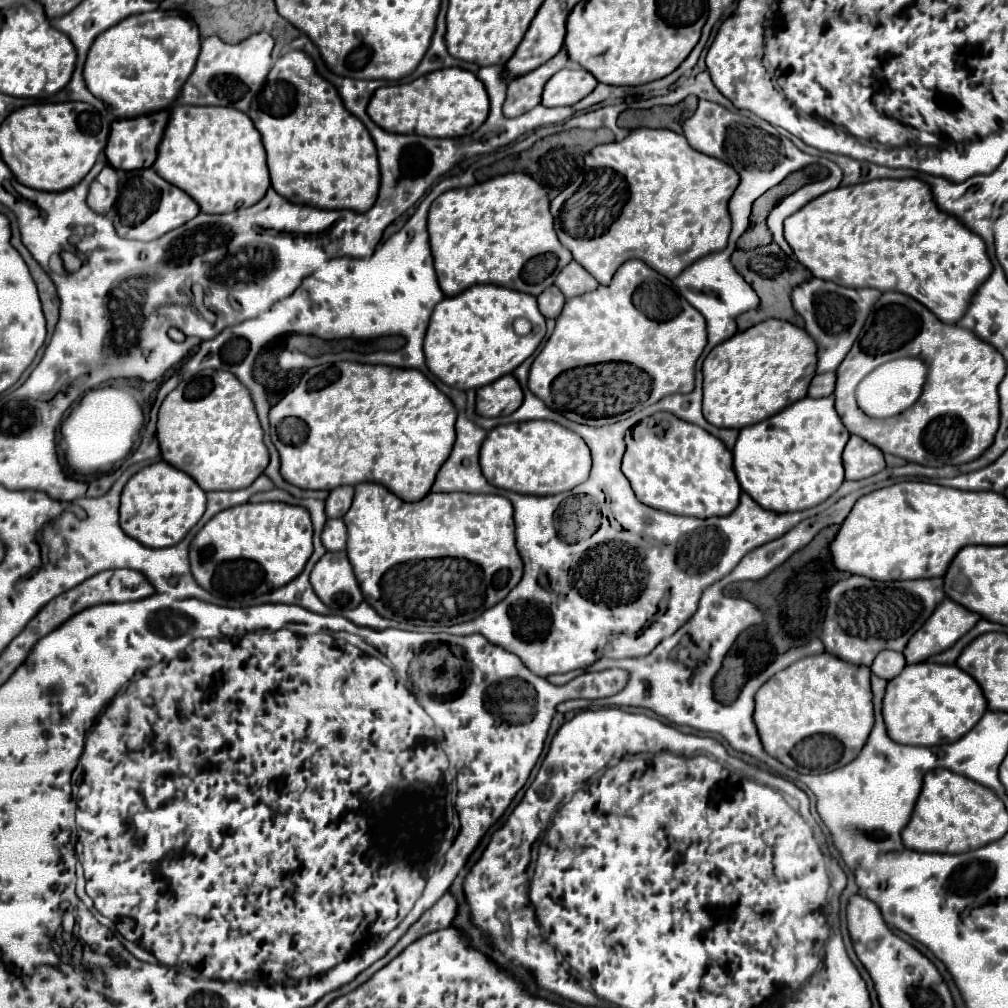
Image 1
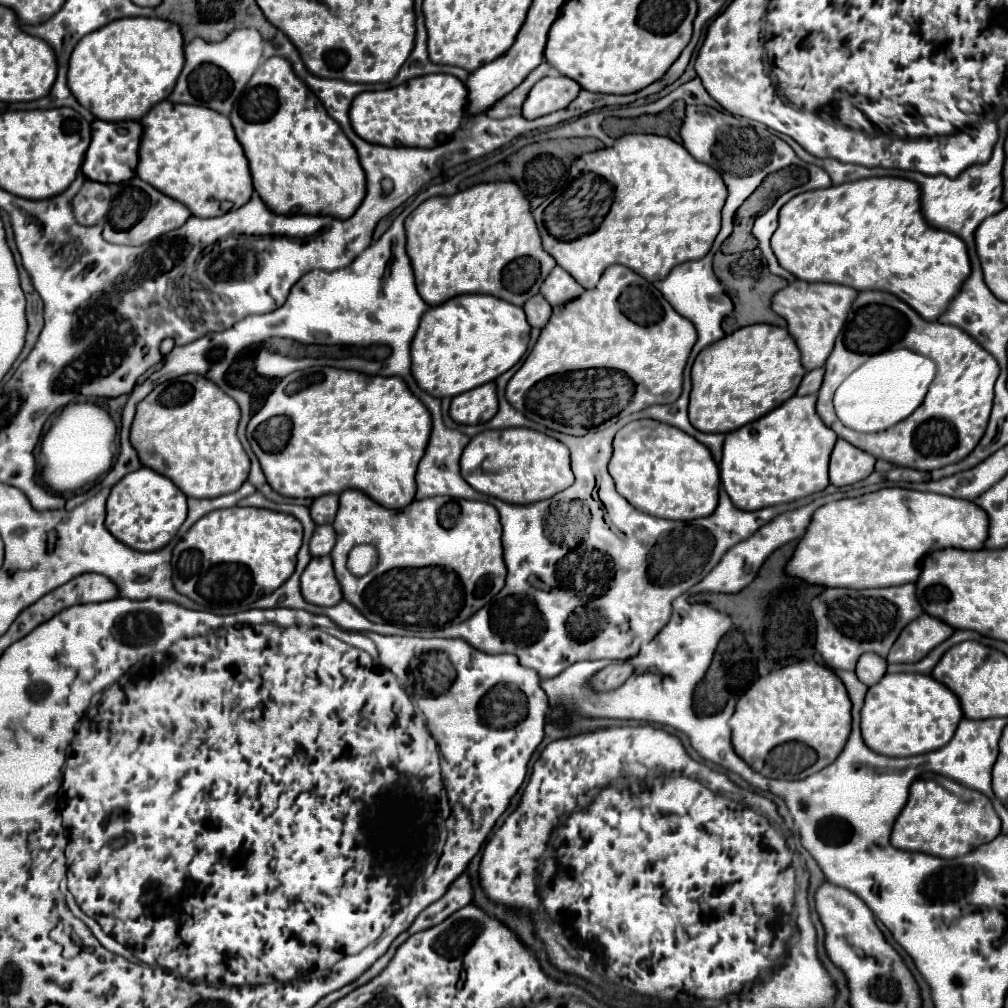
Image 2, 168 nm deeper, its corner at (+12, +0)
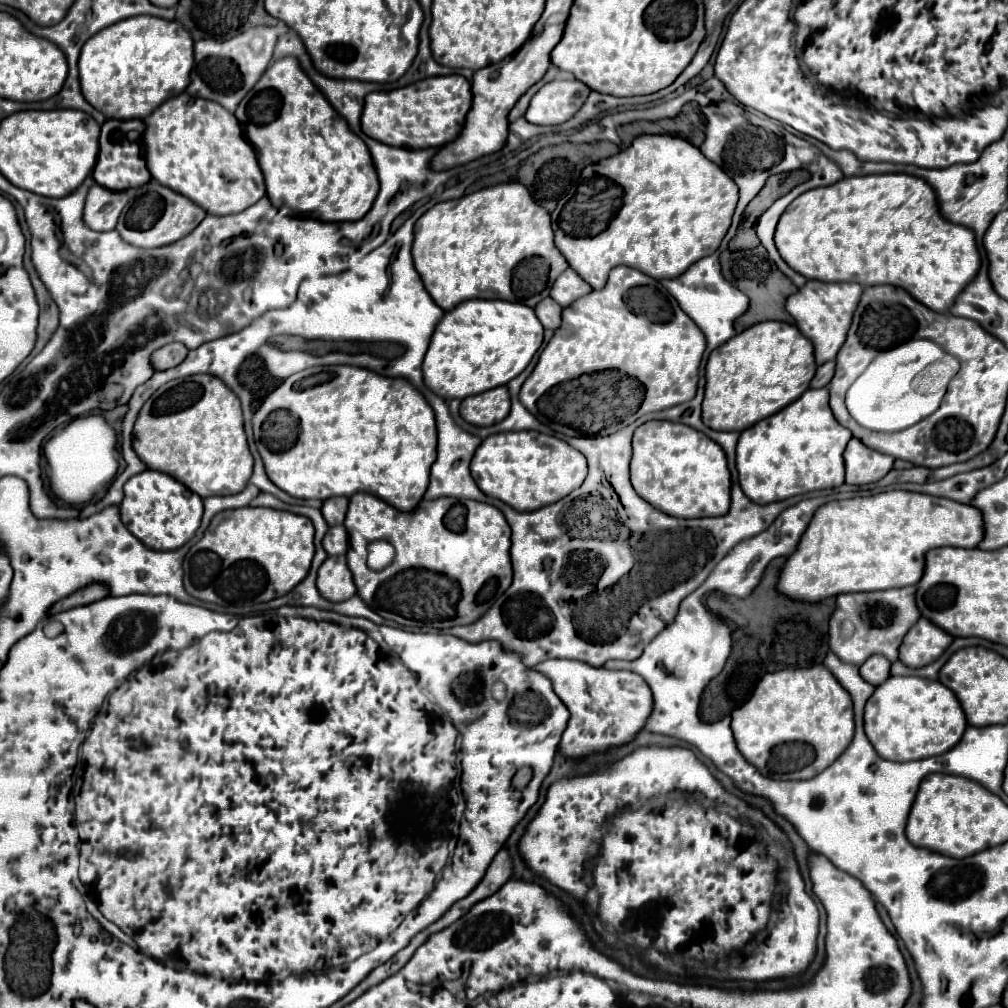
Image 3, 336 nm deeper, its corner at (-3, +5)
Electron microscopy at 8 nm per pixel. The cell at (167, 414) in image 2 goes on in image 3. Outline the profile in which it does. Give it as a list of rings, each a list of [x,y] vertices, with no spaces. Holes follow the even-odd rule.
[[[191,375],[185,379],[175,379],[159,387],[141,407],[133,425],[133,449],[137,457],[147,465],[147,469],[167,473],[187,485],[199,497],[211,495],[235,495],[239,493],[251,473],[253,457],[249,453],[247,435],[243,431],[241,403],[235,393],[213,375]]]

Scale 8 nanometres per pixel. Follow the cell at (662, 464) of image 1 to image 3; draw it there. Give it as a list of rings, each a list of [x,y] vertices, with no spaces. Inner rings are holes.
[[[647,421],[633,435],[631,485],[655,509],[691,519],[729,511],[731,475],[723,449],[707,435],[673,421]]]

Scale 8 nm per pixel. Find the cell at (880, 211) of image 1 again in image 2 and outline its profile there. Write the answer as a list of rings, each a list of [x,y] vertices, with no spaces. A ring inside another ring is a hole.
[[[894,176],[864,178],[864,180],[846,182],[846,184],[830,186],[830,188],[824,188],[824,190],[810,190],[810,192],[794,196],[780,210],[778,230],[772,236],[772,250],[774,250],[780,266],[786,268],[788,272],[792,272],[800,280],[806,280],[806,282],[836,282],[836,284],[852,286],[856,290],[890,292],[890,294],[896,294],[902,302],[908,302],[908,306],[912,306],[926,320],[936,320],[940,314],[944,314],[944,310],[948,308],[948,302],[952,302],[952,298],[956,296],[956,290],[960,290],[964,278],[968,278],[968,274],[970,274],[970,258],[968,258],[968,250],[966,250],[964,242],[958,236],[954,236],[952,232],[936,230],[936,228],[928,226],[928,222],[924,220],[924,216],[920,212],[920,188],[916,186],[916,182],[906,180],[906,178],[894,178]]]

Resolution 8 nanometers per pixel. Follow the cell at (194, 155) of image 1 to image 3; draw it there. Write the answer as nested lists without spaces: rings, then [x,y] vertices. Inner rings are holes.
[[[181,93],[159,105],[143,123],[145,161],[153,179],[175,189],[175,193],[183,193],[209,215],[239,213],[265,195],[265,181],[253,147],[245,141],[235,115],[215,101]]]

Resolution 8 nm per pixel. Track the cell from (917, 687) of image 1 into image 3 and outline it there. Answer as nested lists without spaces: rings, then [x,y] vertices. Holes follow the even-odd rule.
[[[889,677],[865,705],[865,735],[879,757],[889,761],[917,761],[953,749],[967,729],[965,713],[951,689],[921,677]]]

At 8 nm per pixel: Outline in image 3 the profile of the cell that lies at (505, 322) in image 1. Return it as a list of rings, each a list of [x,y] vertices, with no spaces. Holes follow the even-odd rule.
[[[471,299],[447,311],[439,321],[423,359],[425,385],[443,399],[465,399],[507,385],[533,359],[543,343],[543,325],[523,303]]]

